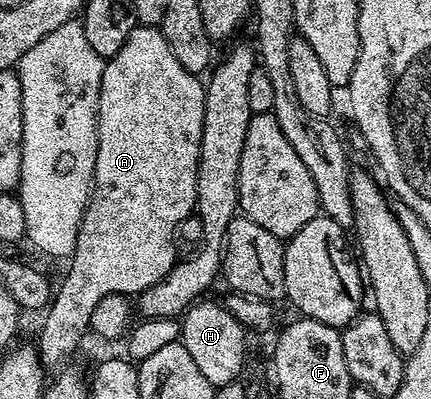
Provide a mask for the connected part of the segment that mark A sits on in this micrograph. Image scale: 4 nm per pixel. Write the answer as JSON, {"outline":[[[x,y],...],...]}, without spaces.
{"outline":[[[136,26],[133,34],[125,38],[125,46],[117,50],[117,54],[110,57],[103,65],[103,77],[101,78],[101,90],[99,91],[99,141],[97,142],[97,162],[95,163],[95,183],[91,185],[91,197],[87,203],[85,214],[81,218],[81,226],[75,230],[75,251],[70,253],[71,265],[67,268],[67,277],[63,285],[58,285],[53,299],[45,309],[42,317],[43,325],[39,328],[39,359],[43,361],[48,369],[58,369],[59,363],[67,359],[75,350],[75,347],[83,340],[83,335],[88,335],[91,326],[91,315],[93,306],[105,298],[105,294],[121,292],[124,294],[138,294],[149,286],[161,282],[165,274],[177,263],[175,256],[175,227],[195,212],[195,195],[197,194],[197,166],[199,165],[199,151],[201,150],[201,130],[205,118],[205,84],[196,73],[185,70],[181,62],[177,62],[173,50],[169,50],[169,42],[165,42],[162,31],[155,26]]]}

